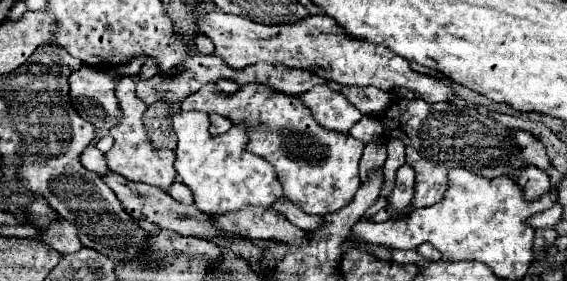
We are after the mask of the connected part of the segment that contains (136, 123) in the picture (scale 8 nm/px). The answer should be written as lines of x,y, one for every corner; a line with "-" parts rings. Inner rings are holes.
116,76
114,78
114,84
116,84
116,98
118,98
118,106
122,110
122,116
120,116
120,124
116,124
112,130
110,130
110,136
114,138
114,146
110,152
104,154
108,166
112,172
118,172
122,174
124,178
130,178
130,180
138,180
138,182
146,182
146,184
152,184
152,186
158,186
162,190
168,190
172,186
172,182
176,180
176,170
174,170
174,152
172,150
158,150
152,146
148,134
146,134
146,128
144,128
144,122
142,122
142,116
146,112
146,104
142,100
136,98
134,90
136,90
136,84
130,76

